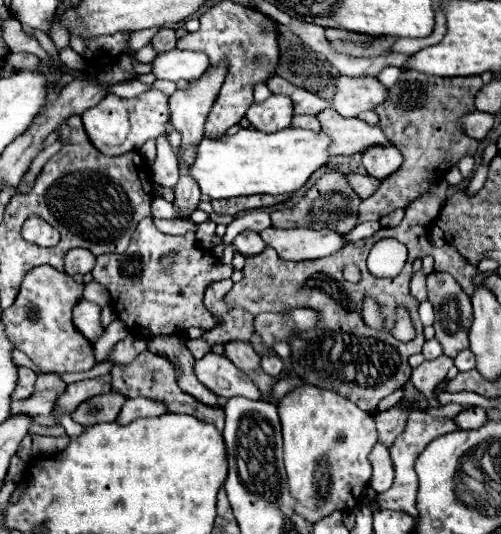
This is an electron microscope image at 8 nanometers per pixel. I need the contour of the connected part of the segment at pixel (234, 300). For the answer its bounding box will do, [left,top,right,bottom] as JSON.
[224,179,476,413]

